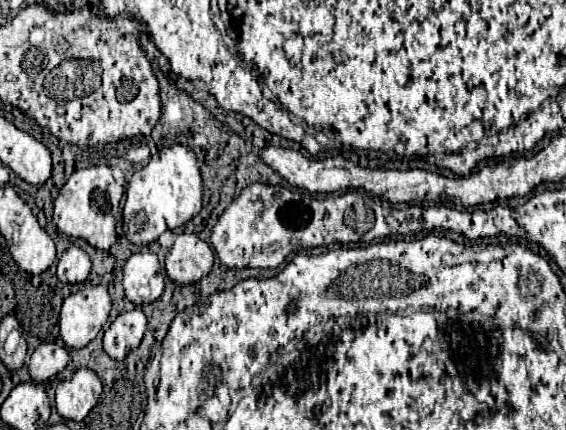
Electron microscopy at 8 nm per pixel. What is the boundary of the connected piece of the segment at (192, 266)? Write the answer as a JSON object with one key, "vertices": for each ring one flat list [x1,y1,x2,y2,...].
{"vertices":[[193,233,177,235,173,247,165,255,165,271,169,279,179,285,199,281,211,271,211,265,213,253,209,245]]}

